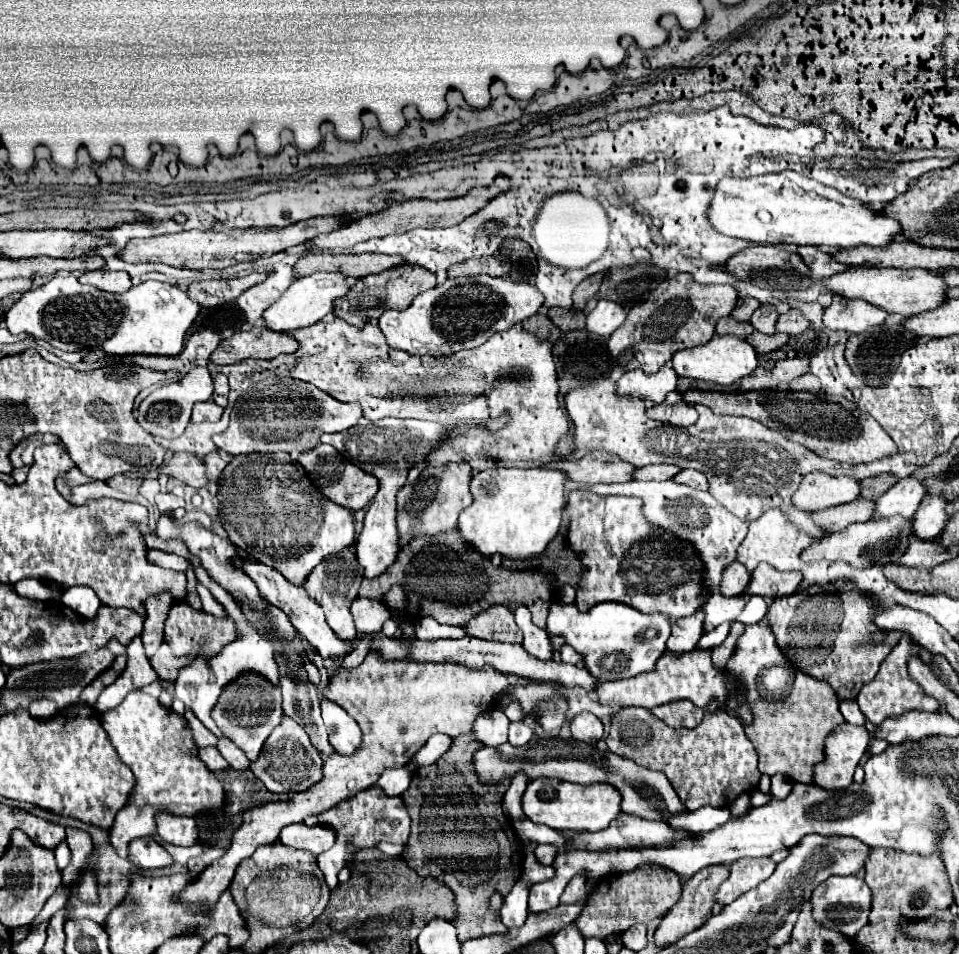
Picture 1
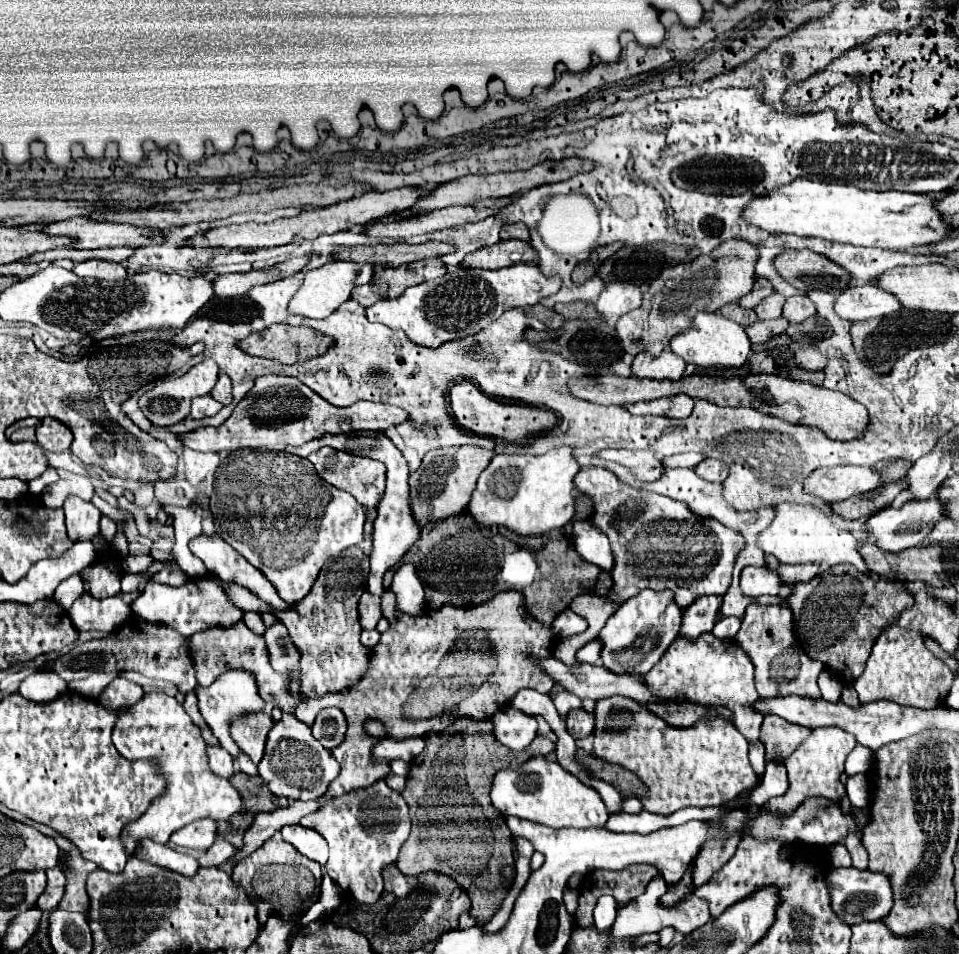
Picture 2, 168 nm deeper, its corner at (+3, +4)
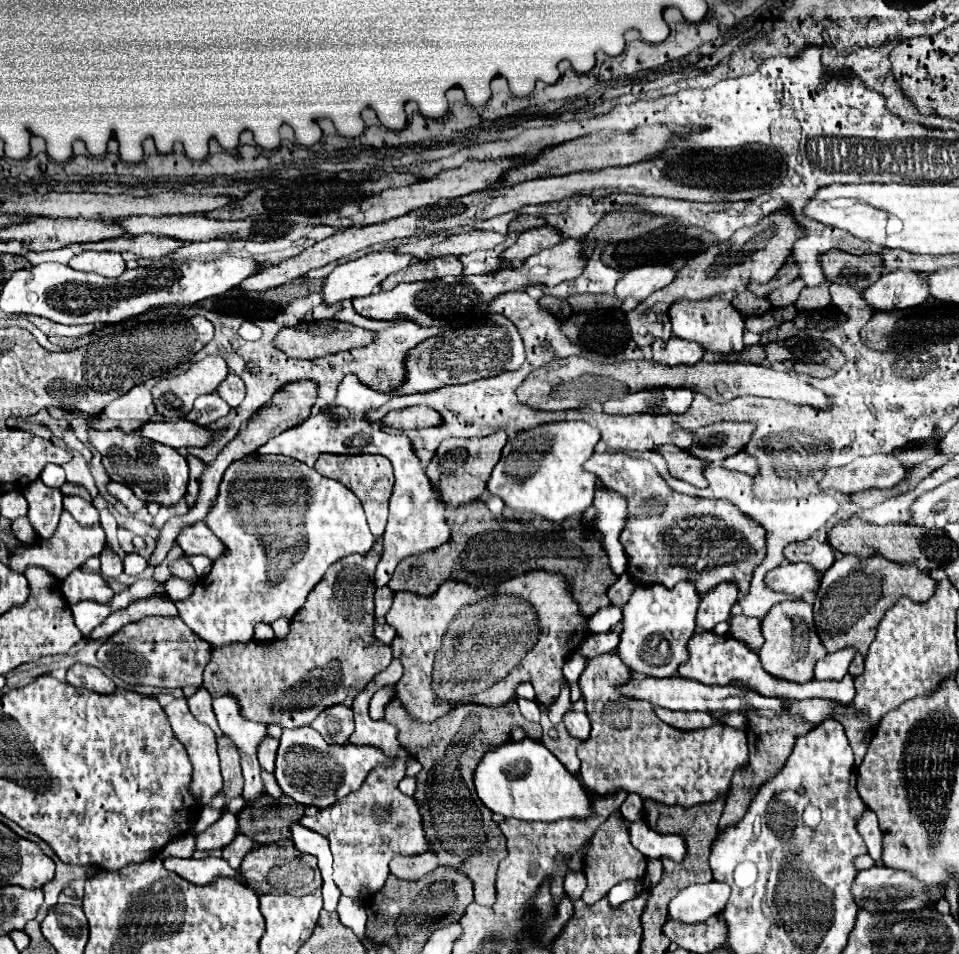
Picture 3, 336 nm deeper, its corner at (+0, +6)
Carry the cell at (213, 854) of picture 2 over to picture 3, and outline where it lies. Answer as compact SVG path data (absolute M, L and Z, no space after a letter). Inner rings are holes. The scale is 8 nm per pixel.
M238 834L233 842L223 850L223 858L229 862L231 868L237 870L237 868L241 866L245 855L253 850L253 848L257 848L257 842L255 842L255 840L243 834Z

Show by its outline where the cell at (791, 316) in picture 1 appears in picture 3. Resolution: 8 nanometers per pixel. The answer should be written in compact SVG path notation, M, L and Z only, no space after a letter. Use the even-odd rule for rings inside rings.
M821 282L817 286L811 286L811 288L805 288L799 296L799 300L795 302L795 308L797 310L821 310L825 308L829 302L831 302L831 296L829 296L829 282Z

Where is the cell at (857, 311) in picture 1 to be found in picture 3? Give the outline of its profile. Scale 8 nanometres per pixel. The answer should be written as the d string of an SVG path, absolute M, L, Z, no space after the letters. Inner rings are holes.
M891 270L869 286L863 296L877 310L905 310L929 298L929 284L927 276L917 270Z

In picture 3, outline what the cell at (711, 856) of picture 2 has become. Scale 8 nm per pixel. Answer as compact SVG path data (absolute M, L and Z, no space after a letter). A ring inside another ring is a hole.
M747 712L747 718L749 718L749 724L747 724L749 764L745 768L739 768L733 774L733 792L729 792L729 796L727 796L727 804L725 804L719 828L725 828L727 824L741 820L741 816L747 812L753 796L757 794L759 786L765 780L769 780L771 776L775 776L777 770L781 770L781 766L789 758L797 738L815 728L815 724L809 724L807 720L801 720L801 716L793 716L789 712L781 712L781 716L775 716L775 718L763 718L763 716L757 716L755 712Z

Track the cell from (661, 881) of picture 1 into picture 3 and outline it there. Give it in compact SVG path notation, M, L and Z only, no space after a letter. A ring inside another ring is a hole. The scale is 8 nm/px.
M617 810L615 814L609 816L609 820L605 820L605 824L601 824L601 828L591 838L591 846L589 846L589 852L585 858L585 868L583 868L583 872L587 876L587 888L583 892L583 900L587 904L595 904L603 896L607 896L615 884L629 880L629 878L643 878L645 868L647 868L647 860L645 860L645 856L641 856L641 852L637 852L631 846L629 828L623 822L621 812Z

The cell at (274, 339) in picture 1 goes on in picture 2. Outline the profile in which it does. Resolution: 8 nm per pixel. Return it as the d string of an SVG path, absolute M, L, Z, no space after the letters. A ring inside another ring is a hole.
M274 324L262 332L254 332L236 346L250 356L274 358L282 364L296 364L326 352L332 340L314 332L312 328L292 328L288 324Z

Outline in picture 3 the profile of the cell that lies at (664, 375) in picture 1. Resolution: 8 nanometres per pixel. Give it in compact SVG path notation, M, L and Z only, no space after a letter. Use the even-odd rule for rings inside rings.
M671 336L669 340L655 340L653 342L653 360L677 366L677 364L697 364L703 358L705 350L701 344L693 344L689 340L681 340Z

